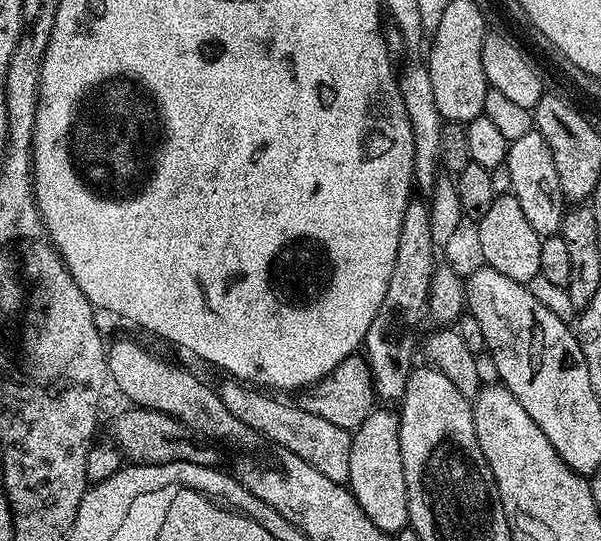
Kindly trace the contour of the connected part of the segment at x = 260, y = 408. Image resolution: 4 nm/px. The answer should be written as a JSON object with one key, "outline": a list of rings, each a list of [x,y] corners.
{"outline":[[[235,377],[223,379],[221,386],[215,387],[216,394],[226,404],[233,416],[238,416],[244,426],[249,426],[253,434],[260,435],[273,446],[281,446],[294,456],[302,456],[310,468],[318,468],[322,476],[327,476],[335,482],[347,483],[350,476],[350,444],[352,434],[338,428],[338,424],[330,424],[330,420],[322,420],[322,416],[314,416],[314,412],[306,412],[303,405],[291,406],[283,402],[283,397],[273,396],[260,388],[237,382]]]}

